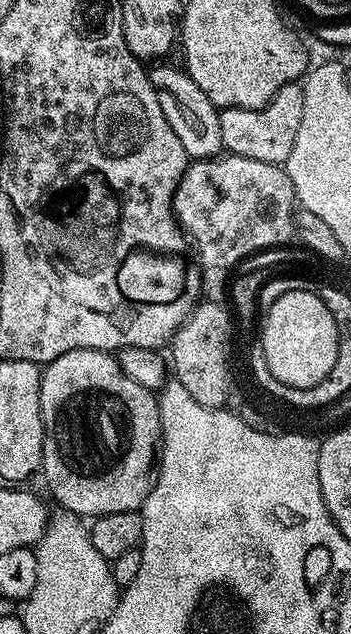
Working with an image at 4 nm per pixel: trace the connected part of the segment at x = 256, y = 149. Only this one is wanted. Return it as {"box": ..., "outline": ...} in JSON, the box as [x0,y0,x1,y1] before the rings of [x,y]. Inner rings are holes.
{"box":[218,82,304,166],"outline":[[[289,82],[259,110],[228,106],[218,111],[220,140],[229,153],[248,160],[264,160],[264,164],[282,166],[289,158],[303,115],[304,92],[298,82]]]}

